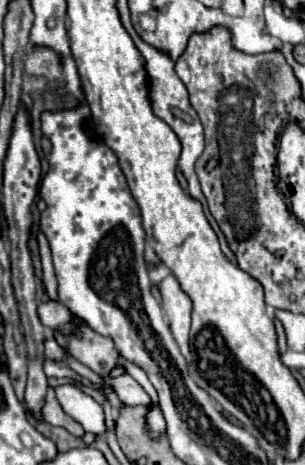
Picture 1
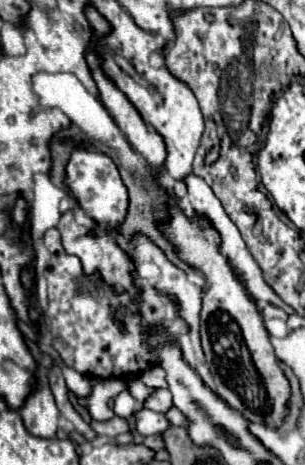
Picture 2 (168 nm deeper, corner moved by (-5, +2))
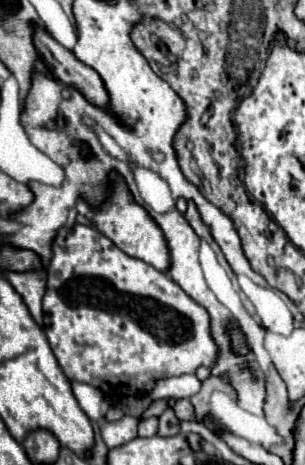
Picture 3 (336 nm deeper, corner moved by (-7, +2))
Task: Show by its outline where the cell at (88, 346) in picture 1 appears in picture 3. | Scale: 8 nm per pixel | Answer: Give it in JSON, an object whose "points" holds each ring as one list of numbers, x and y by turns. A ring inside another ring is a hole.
{"points":[[75,224,71,228,61,228,51,244,51,262,47,268,47,292,43,296,43,330,45,336,51,344,51,350,63,370,63,374,69,380,77,380,77,382,85,382,91,384,95,388,99,388,103,394,143,394,147,390,153,388,153,384,161,378,169,378,169,376,181,376,181,374,193,374,197,366,213,366,215,364,215,354,217,354,217,346,211,340,209,334,209,316,207,310,203,306,199,306,191,296,187,296,167,274,155,270,151,264,127,256,123,250,115,248,115,244,103,236,97,226,83,226,83,224]]}

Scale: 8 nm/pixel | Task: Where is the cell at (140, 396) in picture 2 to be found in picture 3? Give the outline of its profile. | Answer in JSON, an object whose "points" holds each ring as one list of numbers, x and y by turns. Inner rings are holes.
{"points":[[183,374,179,378,159,380,147,392,147,396,151,398,151,402,155,402,155,400,177,400,177,398,189,398,189,396,197,394,199,388,201,388,201,382,197,380,195,374]]}

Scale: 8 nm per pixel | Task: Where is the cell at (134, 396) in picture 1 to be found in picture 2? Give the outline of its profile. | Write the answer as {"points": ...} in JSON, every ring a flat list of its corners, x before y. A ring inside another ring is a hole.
{"points":[[157,390,143,406,149,408,149,410,155,410,155,412,165,414,173,406,173,396,171,396,169,390]]}

